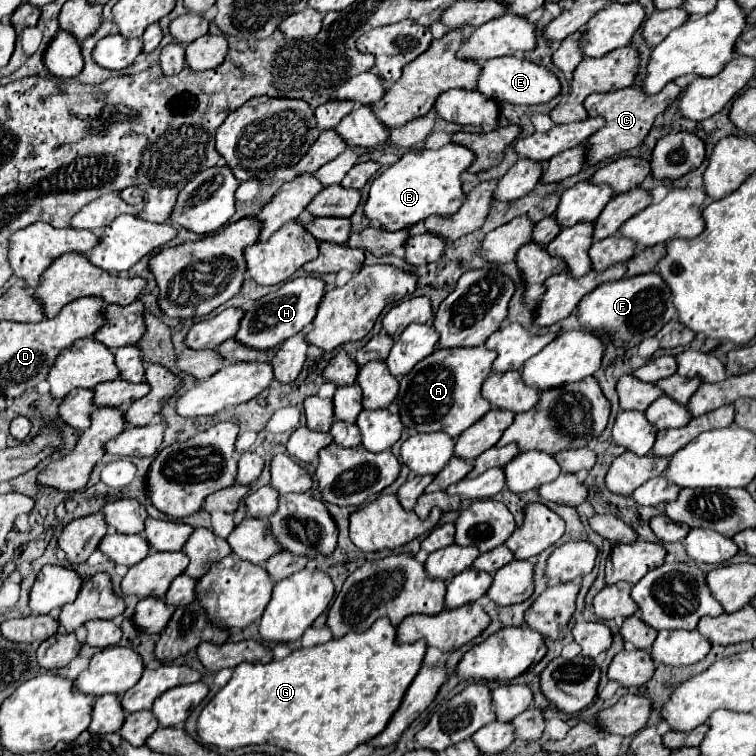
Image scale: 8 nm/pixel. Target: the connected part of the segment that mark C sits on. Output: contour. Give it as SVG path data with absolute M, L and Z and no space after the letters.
M668 82L664 86L664 90L660 90L658 94L646 94L644 88L638 88L638 86L628 86L628 88L604 92L604 94L590 94L584 104L588 114L604 116L606 124L596 134L592 134L592 138L588 138L588 142L590 142L588 144L588 164L598 164L606 158L612 158L630 148L636 148L648 134L654 118L658 114L662 114L672 102L676 102L680 98L680 94L682 94L682 88L676 82Z

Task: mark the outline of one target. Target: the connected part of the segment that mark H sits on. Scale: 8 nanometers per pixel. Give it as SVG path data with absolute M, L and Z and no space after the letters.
M314 276L294 278L294 280L284 282L278 292L260 298L258 302L254 302L246 310L236 338L240 342L244 342L246 346L252 346L252 348L258 348L258 350L266 350L266 348L272 348L272 346L284 342L286 338L294 336L294 334L302 332L308 324L314 322L316 312L318 312L318 304L320 304L320 300L326 294L324 288L326 288L324 280L314 278Z

